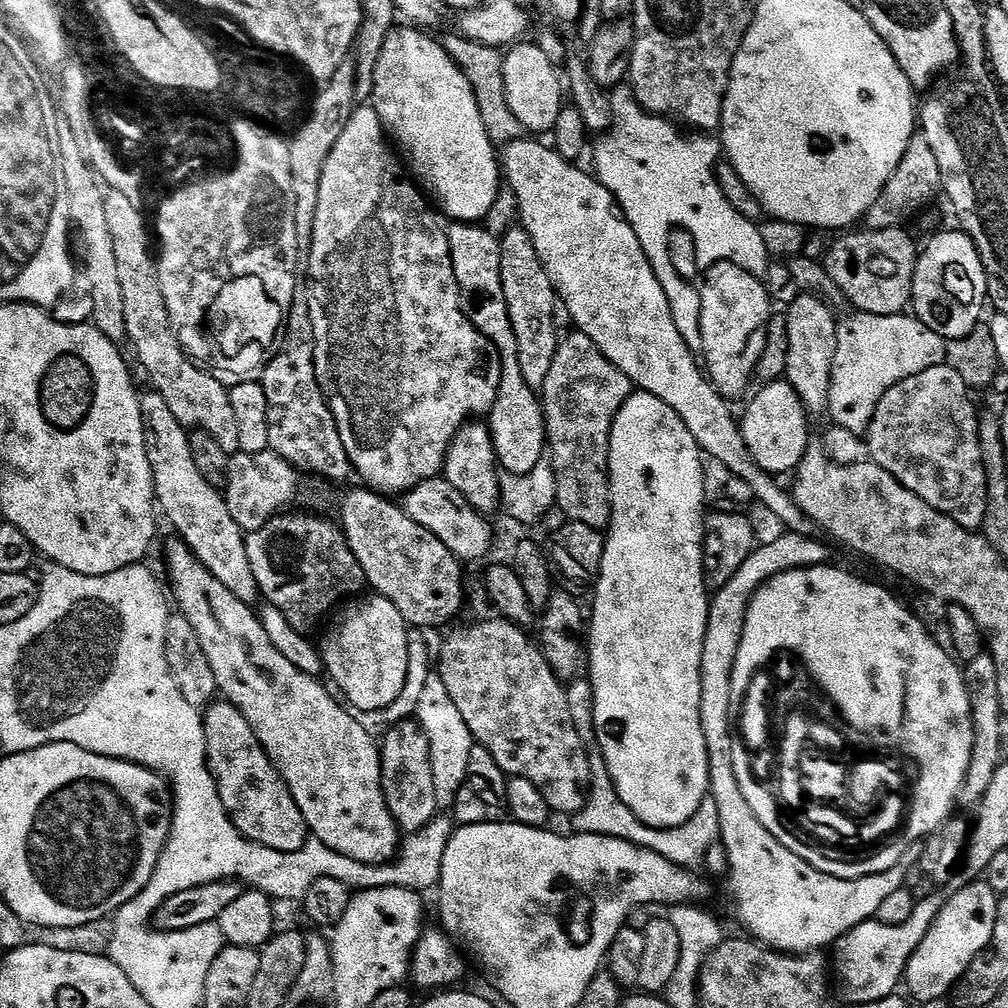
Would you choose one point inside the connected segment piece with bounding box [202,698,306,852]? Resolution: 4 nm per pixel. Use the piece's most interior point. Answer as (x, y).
(257, 801)

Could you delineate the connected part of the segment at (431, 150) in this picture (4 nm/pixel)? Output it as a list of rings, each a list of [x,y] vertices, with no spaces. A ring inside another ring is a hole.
[[[415,26],[392,28],[384,39],[376,59],[376,68],[372,71],[370,104],[376,109],[378,118],[384,123],[385,133],[398,149],[407,171],[414,177],[425,197],[441,213],[444,211],[449,221],[475,224],[483,221],[483,216],[496,204],[500,184],[502,188],[502,164],[498,159],[498,148],[496,152],[488,137],[488,128],[484,125],[476,92],[471,82],[464,77],[465,69],[456,64],[443,49],[441,41],[432,36],[435,35]]]

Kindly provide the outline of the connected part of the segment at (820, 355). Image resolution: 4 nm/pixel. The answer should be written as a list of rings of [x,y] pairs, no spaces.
[[[800,294],[797,295],[797,300],[793,302],[788,308],[788,375],[786,375],[786,380],[792,385],[794,391],[797,392],[798,398],[804,404],[805,408],[809,413],[814,414],[814,412],[822,413],[828,408],[828,396],[830,391],[830,379],[832,377],[832,359],[835,356],[835,342],[836,342],[836,328],[838,325],[837,317],[832,317],[832,312],[827,308],[825,301],[821,299],[819,295],[816,294]]]

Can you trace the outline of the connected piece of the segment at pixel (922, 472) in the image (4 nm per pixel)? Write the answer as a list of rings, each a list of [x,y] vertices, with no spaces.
[[[947,362],[922,370],[886,390],[868,424],[866,445],[871,463],[889,472],[903,488],[958,522],[958,526],[980,530],[984,527],[988,483],[978,442],[978,408],[972,405],[971,395],[968,384],[962,382],[962,374]]]

